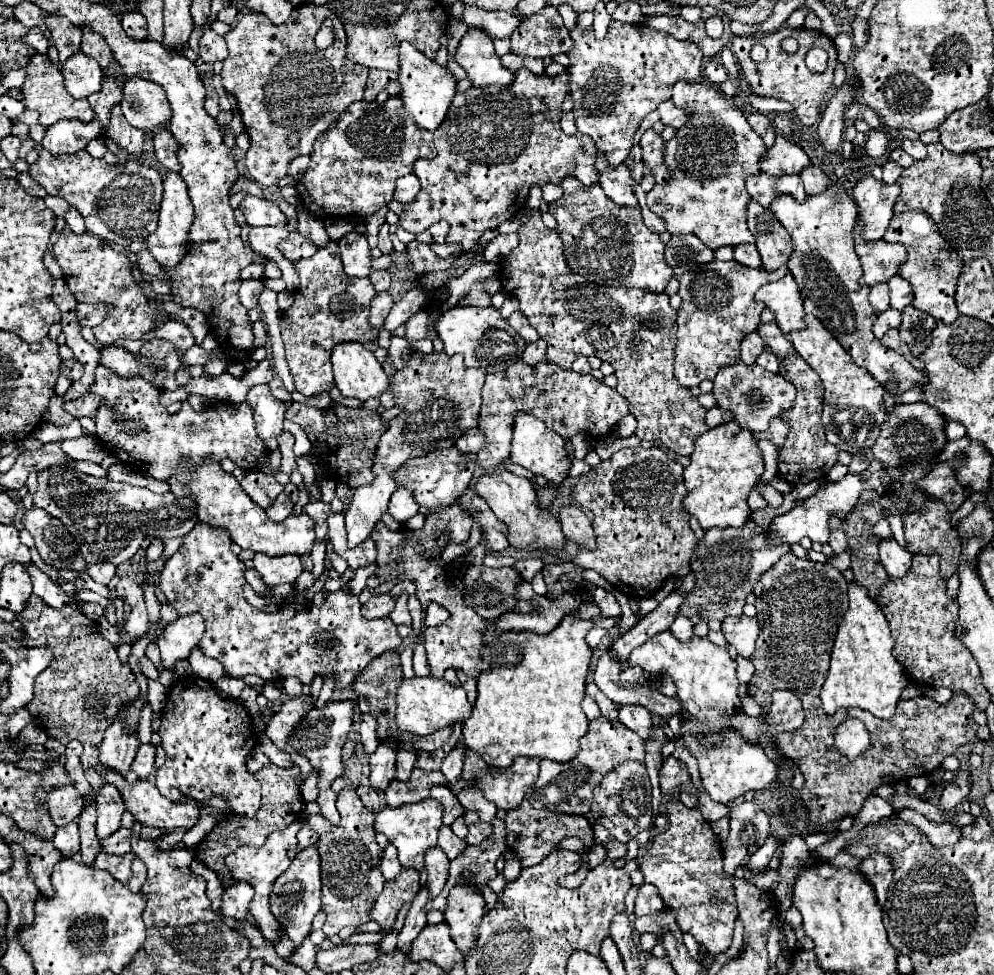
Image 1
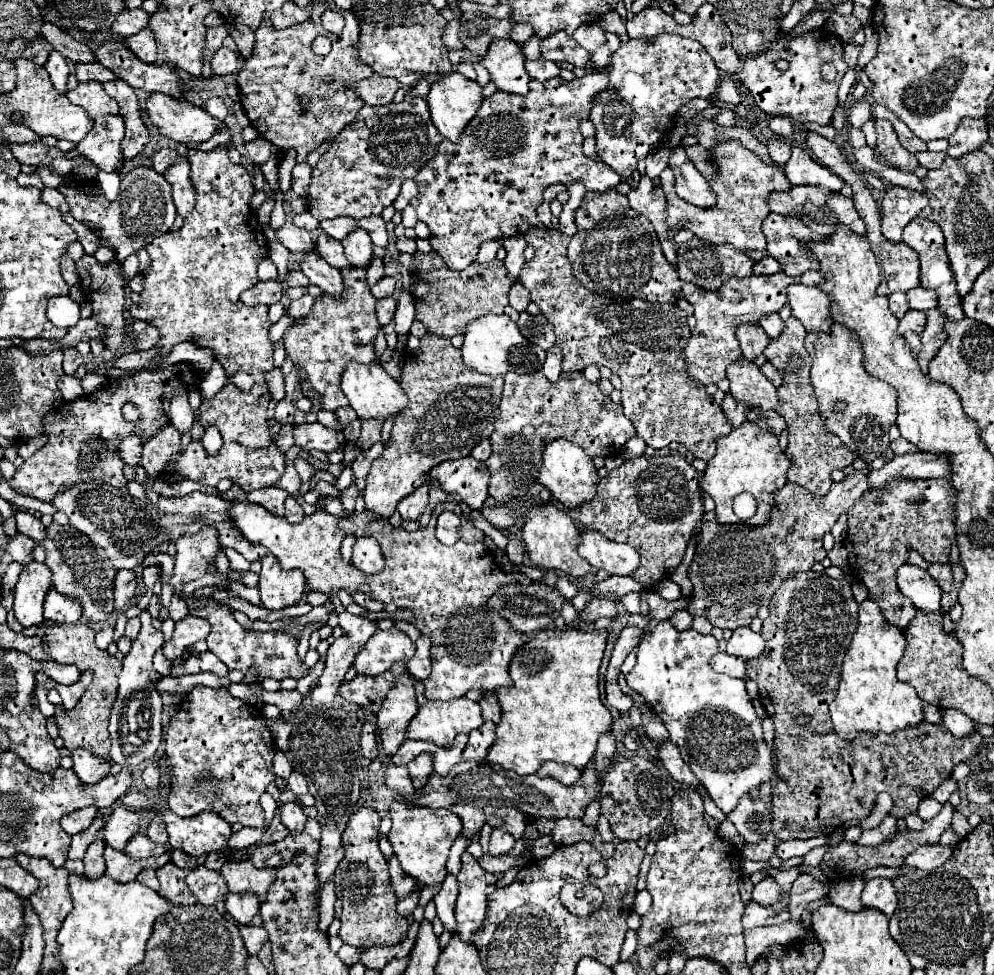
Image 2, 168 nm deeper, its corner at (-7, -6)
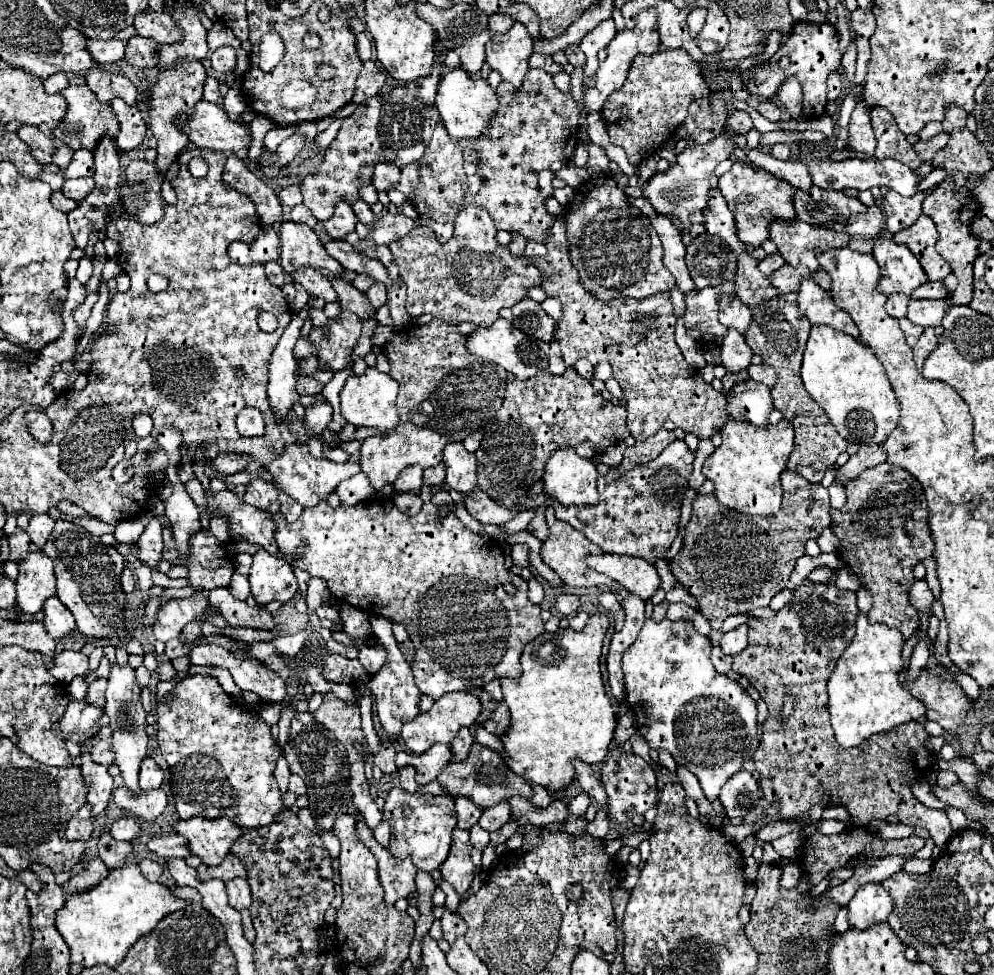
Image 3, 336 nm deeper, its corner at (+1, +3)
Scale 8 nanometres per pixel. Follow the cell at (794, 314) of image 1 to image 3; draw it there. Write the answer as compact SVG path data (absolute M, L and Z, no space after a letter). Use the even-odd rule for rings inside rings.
M813 279L801 281L801 287L797 289L797 307L801 309L801 315L807 317L813 325L827 325L835 331L859 337L851 315L839 309L833 303L831 293L821 289Z

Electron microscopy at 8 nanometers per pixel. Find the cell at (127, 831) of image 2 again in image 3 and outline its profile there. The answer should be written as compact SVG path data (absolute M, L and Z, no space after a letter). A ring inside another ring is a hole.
M123 817L113 821L109 833L113 835L113 839L121 839L121 841L133 841L139 835L139 823L133 817Z

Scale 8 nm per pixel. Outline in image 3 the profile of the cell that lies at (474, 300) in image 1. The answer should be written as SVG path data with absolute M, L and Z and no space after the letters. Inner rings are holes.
M469 205L455 217L455 233L445 245L441 245L435 239L435 233L427 227L413 227L407 237L389 243L393 259L399 265L399 279L407 287L407 313L411 317L429 313L453 325L463 321L471 321L477 325L491 325L499 317L501 307L513 307L517 301L525 299L525 291L541 283L541 273L535 265L529 263L527 257L513 259L509 249L495 241L495 233L497 229L489 213L481 207Z

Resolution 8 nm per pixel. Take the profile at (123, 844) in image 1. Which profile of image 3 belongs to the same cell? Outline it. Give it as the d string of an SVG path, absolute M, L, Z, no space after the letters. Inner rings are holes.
M169 835L169 837L151 837L147 843L149 851L155 853L161 859L169 857L187 857L187 841L181 835Z

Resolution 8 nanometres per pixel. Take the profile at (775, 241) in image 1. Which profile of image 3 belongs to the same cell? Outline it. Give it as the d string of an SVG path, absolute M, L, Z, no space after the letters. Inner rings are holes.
M775 219L773 225L769 225L769 241L777 245L777 251L789 265L797 267L799 263L805 263L811 271L817 271L819 263L815 249L825 251L831 247L843 247L847 245L849 235L845 231L813 227L799 219Z

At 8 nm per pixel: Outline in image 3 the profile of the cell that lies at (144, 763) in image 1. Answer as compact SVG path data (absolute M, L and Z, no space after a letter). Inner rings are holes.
M145 757L141 763L141 771L139 771L139 787L141 789L159 789L161 781L163 781L161 767L151 757Z

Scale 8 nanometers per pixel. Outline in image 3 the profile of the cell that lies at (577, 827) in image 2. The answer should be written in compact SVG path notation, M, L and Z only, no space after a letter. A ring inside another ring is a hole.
M599 809L597 815L595 815L595 819L591 821L591 835L593 835L595 839L605 839L607 831L609 831L609 819L607 819L607 813L605 813L603 809Z

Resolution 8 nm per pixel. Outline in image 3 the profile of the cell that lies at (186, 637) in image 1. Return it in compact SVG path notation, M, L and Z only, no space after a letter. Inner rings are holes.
M193 595L187 599L171 599L165 603L161 611L157 611L157 621L153 625L153 633L157 641L169 641L173 637L179 637L181 629L187 623L197 621L205 609L209 607L209 601L205 595Z

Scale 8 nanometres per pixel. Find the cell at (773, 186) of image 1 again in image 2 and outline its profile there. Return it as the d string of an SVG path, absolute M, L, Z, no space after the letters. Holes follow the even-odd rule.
M793 186L789 192L773 192L769 198L769 208L771 212L797 216L813 232L831 236L839 220L827 206L829 196L831 190L823 186Z

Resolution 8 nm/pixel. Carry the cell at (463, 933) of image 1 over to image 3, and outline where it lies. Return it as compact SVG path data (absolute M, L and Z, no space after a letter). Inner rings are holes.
M454 829L452 833L449 857L441 865L441 875L453 885L461 899L467 899L471 893L471 881L475 875L475 865L469 857L473 845L469 843L469 831Z

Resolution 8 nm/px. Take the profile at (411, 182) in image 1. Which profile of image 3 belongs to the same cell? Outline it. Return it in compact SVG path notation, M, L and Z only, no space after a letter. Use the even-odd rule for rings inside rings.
M377 163L375 165L375 175L373 175L373 187L377 191L391 191L397 187L399 183L399 167L391 165L391 163Z

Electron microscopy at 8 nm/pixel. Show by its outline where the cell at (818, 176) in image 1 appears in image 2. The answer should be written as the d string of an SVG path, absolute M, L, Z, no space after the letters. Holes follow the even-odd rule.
M835 192L835 194L829 196L829 206L837 214L839 222L843 226L849 226L851 232L855 232L855 234L865 234L867 232L865 222L861 220L861 216L857 214L857 210L853 208L853 200L851 198L843 196L841 192Z

